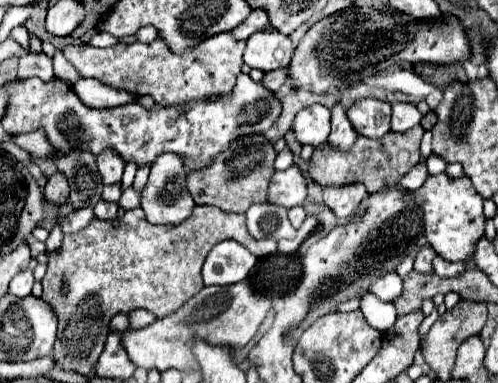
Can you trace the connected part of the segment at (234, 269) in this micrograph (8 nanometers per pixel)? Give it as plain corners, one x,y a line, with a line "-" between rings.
221,241
207,255
203,265
205,285
231,285
249,277
257,257
237,241

